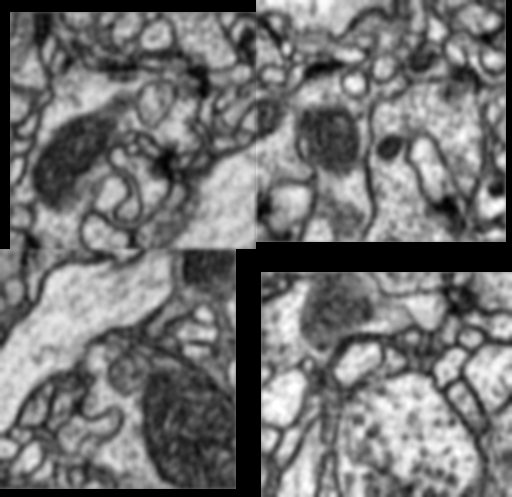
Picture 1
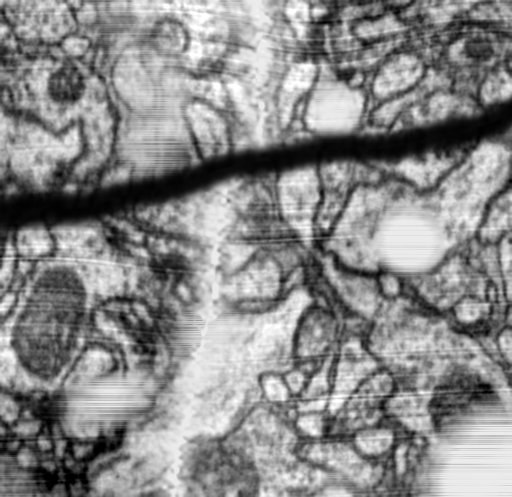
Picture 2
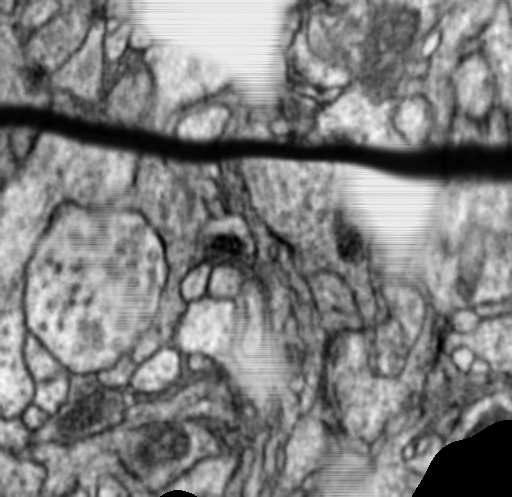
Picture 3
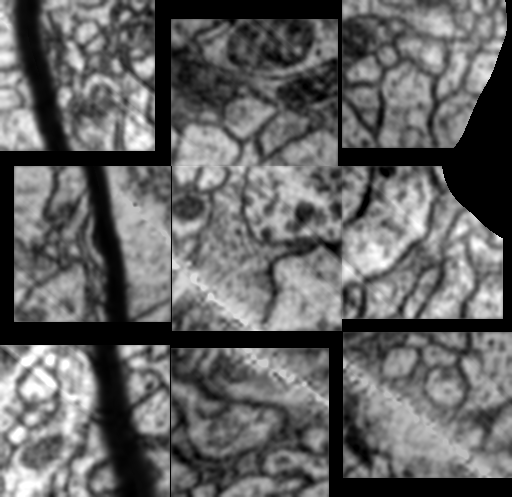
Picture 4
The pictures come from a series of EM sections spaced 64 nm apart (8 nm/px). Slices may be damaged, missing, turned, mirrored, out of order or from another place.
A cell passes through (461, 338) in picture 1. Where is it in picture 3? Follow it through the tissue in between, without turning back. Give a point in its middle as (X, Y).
(33, 418)

